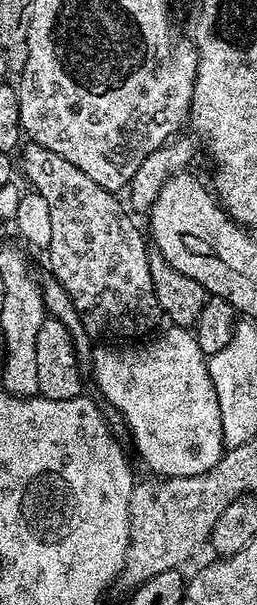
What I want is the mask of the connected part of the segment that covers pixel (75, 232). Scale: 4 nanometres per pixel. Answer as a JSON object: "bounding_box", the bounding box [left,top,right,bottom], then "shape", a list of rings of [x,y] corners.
{"bounding_box":[22,143,163,359],"shape":[[[34,143],[24,144],[22,151],[30,186],[49,205],[51,241],[45,253],[57,281],[42,282],[47,316],[65,323],[81,359],[92,356],[91,337],[105,343],[143,338],[163,317],[153,291],[144,232],[142,235],[116,194],[94,183],[57,151]]]}

